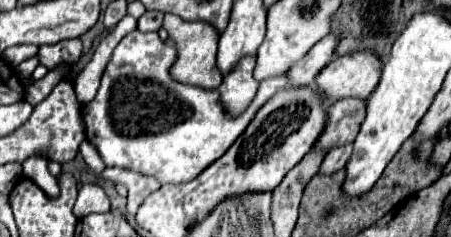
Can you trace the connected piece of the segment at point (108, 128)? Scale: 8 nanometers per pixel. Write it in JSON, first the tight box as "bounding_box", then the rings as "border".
{"bounding_box":[83,31,287,183],"border":[[[133,31],[127,37],[123,37],[121,43],[115,47],[113,57],[103,73],[97,97],[83,109],[87,139],[97,147],[105,165],[115,165],[143,175],[151,175],[159,179],[159,183],[187,183],[195,179],[201,171],[205,171],[205,167],[215,163],[253,121],[253,115],[259,111],[259,107],[265,105],[279,89],[287,85],[287,75],[261,81],[259,91],[253,103],[249,105],[249,111],[241,115],[229,115],[225,107],[221,107],[217,89],[205,91],[199,87],[189,87],[171,77],[169,69],[175,63],[175,59],[177,49],[165,45],[157,33]]]}

